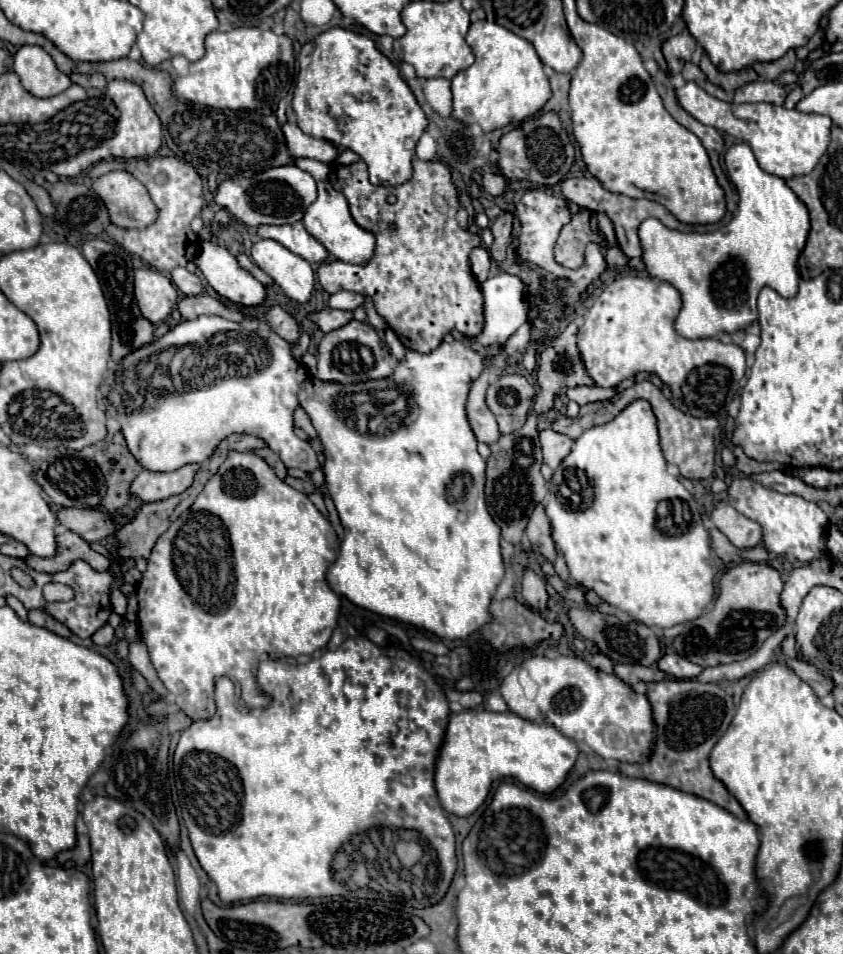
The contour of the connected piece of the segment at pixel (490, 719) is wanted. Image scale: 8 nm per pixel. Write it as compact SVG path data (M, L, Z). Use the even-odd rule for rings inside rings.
M490 710L458 712L458 714L450 716L444 744L440 748L440 758L436 762L434 780L436 780L438 798L448 812L452 812L456 816L470 816L486 800L492 782L498 778L514 778L540 794L552 794L566 782L570 770L574 768L574 764L578 760L578 752L580 752L580 748L576 746L576 742L570 740L568 736L564 736L552 724L536 724L536 722L524 720L512 712L506 712L506 714L496 714Z

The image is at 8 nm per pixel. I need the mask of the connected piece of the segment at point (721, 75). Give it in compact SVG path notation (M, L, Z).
M702 52L700 68L702 68L702 72L706 74L706 78L708 78L712 84L724 88L728 94L732 94L738 86L744 86L744 84L748 84L748 82L752 82L752 80L758 78L758 74L756 74L752 68L742 68L742 70L736 70L736 72L720 72L720 70L710 62L710 58L708 58L706 52Z

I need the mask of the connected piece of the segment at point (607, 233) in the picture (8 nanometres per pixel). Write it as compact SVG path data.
M598 212L598 214L596 214L596 218L598 218L598 226L600 226L600 232L604 234L606 242L608 242L610 246L616 246L618 242L616 242L616 234L614 234L612 220L610 220L606 214L602 214L602 212Z

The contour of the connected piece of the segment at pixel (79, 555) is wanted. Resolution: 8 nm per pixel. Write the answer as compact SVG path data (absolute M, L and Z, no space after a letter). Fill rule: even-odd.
M62 530L58 534L58 554L52 558L38 558L38 556L28 556L26 562L38 572L62 572L68 570L76 560L86 560L94 570L104 572L110 568L110 560L90 548L90 544L74 534L72 530Z

